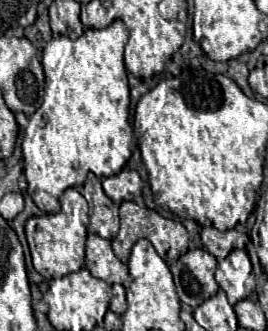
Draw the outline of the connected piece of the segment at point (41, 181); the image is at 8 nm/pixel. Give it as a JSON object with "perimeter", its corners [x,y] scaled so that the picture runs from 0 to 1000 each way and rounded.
{"perimeter":[[[425,60],[403,85],[381,88],[321,88],[321,97],[284,115],[276,127],[254,109],[216,109],[194,115],[172,145],[157,151],[157,199],[164,199],[164,224],[172,224],[172,266],[164,266],[164,308],[157,320],[112,350],[112,369],[90,393],[90,417],[82,417],[82,459],[90,459],[90,526],[104,538],[104,586],[119,592],[127,616],[179,647],[224,640],[224,592],[239,574],[276,568],[276,562],[306,562],[321,544],[321,520],[351,520],[366,538],[396,538],[396,532],[425,532],[433,520],[448,520],[463,508],[463,495],[478,489],[493,447],[500,447],[500,399],[493,399],[493,375],[485,375],[485,260],[478,254],[478,230],[470,230],[470,205],[463,205],[463,139],[478,127],[478,85],[455,60]]]}

